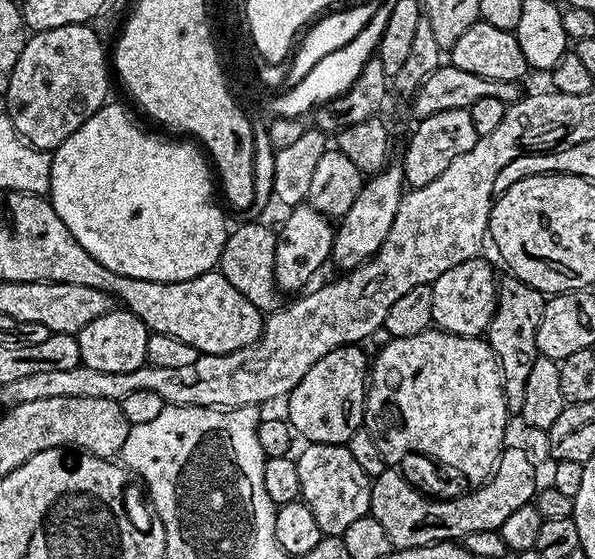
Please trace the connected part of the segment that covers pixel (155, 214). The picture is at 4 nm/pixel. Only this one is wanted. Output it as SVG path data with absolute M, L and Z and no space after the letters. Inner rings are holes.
M105 103L97 113L90 115L90 119L86 119L86 123L82 123L82 127L78 127L78 131L68 136L52 153L50 200L54 211L58 211L62 223L70 227L70 235L74 235L74 239L78 239L78 243L82 243L82 247L90 251L90 255L94 255L98 263L102 263L102 267L110 267L110 271L118 275L143 281L189 281L203 273L213 272L220 264L222 247L226 243L230 229L229 226L224 226L224 213L216 206L216 197L212 194L214 177L205 154L195 144L192 146L183 145L180 141L167 141L164 137L155 137L154 134L139 129L122 106L112 104Z

